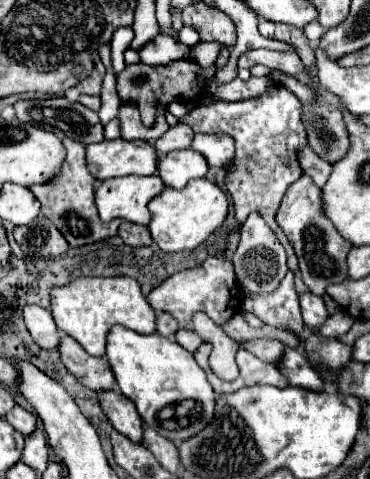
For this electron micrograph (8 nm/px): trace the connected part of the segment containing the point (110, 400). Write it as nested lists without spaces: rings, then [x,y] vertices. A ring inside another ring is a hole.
[[[104,391],[98,397],[100,397],[102,411],[112,423],[112,427],[118,433],[126,435],[130,441],[140,443],[144,437],[144,427],[142,427],[144,423],[140,421],[140,415],[136,413],[136,407],[132,405],[132,401],[128,401],[128,397],[116,391]]]

